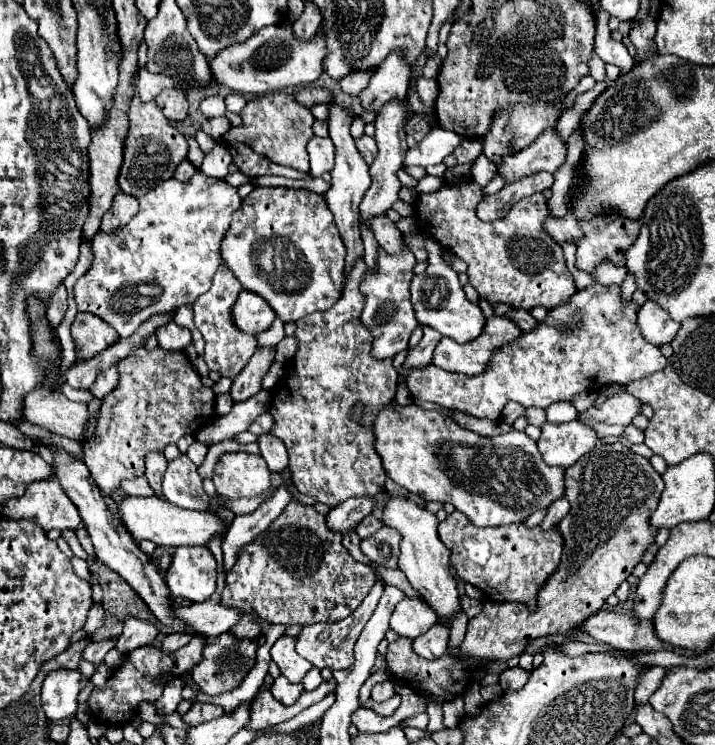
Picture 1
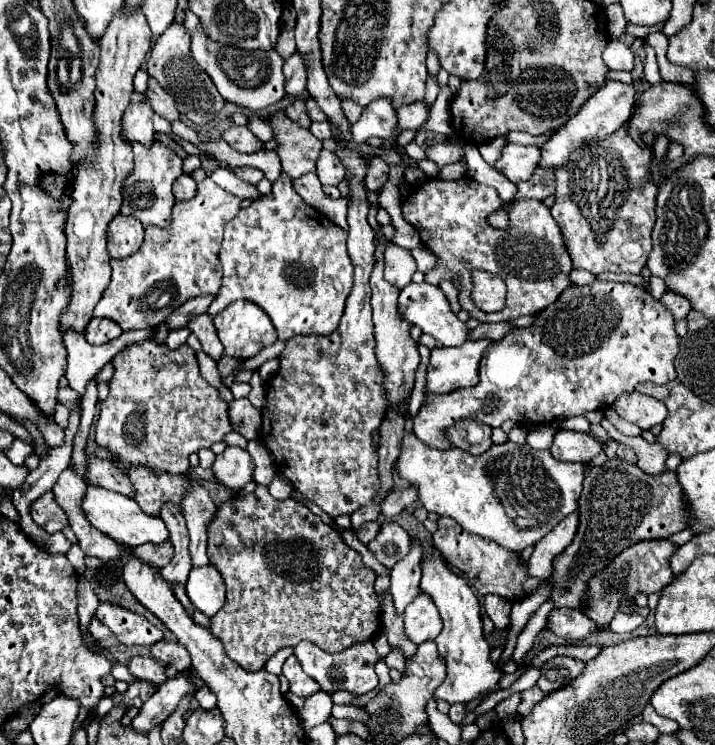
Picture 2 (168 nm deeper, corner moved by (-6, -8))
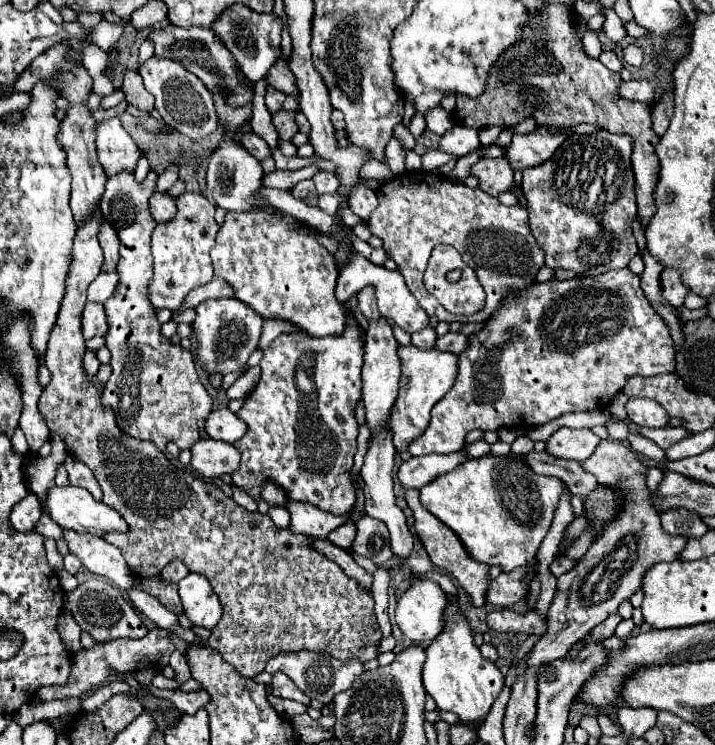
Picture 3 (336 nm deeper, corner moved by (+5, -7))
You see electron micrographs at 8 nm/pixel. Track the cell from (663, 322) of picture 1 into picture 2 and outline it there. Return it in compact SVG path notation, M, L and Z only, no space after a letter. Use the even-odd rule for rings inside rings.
M664 292L662 302L664 302L664 306L672 312L674 320L686 318L686 314L688 314L690 308L692 308L692 306L688 304L688 300L684 300L684 296L676 296L674 292Z

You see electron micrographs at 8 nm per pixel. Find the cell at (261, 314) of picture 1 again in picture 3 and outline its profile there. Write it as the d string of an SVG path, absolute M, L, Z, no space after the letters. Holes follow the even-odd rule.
M235 297L231 299L211 299L197 307L197 319L193 321L197 351L195 357L207 373L229 373L243 369L249 355L257 349L259 335L263 329L263 319L255 311L245 307Z

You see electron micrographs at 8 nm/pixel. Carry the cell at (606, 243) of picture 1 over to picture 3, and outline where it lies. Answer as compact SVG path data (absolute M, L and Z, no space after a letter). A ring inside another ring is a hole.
M597 131L591 135L573 135L569 139L565 139L565 143L553 153L553 159L545 161L541 167L531 167L529 171L523 171L523 193L527 197L527 211L529 211L529 225L531 231L537 239L537 243L541 243L543 251L547 253L547 265L553 269L571 269L577 275L585 277L585 275L601 275L613 269L623 269L627 267L627 263L639 253L637 251L637 243L635 237L631 233L631 221L637 215L637 201L635 201L635 175L633 175L633 167L631 167L631 151L633 151L633 139L629 135L613 135L609 131Z

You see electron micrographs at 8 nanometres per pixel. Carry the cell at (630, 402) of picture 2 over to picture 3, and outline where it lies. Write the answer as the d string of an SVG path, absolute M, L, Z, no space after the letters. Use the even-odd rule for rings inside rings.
M629 399L627 401L627 415L641 427L665 427L669 415L665 415L663 407L649 399Z

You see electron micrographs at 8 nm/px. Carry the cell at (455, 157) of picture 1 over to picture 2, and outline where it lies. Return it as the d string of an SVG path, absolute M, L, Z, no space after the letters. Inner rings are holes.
M549 130L540 136L532 136L530 134L524 134L524 132L508 132L506 136L508 136L508 140L510 140L510 142L516 142L516 144L525 146L534 145L540 148L552 137L554 132L556 132L556 130Z

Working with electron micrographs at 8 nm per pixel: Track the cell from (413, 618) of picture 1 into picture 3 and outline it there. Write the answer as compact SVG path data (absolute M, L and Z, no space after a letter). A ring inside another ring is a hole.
M429 579L411 585L399 597L395 621L403 635L413 643L429 643L441 631L441 611L445 607L445 593Z

